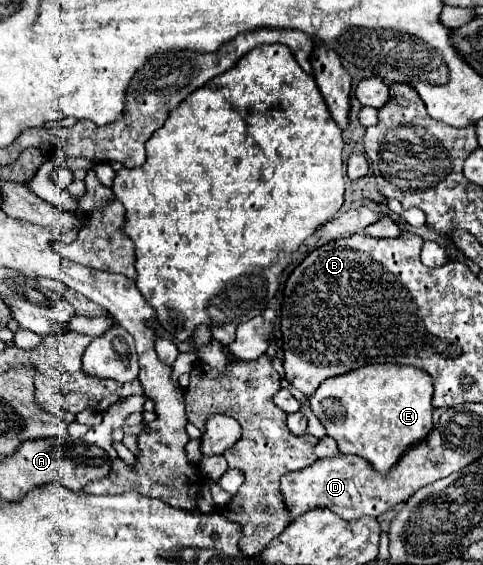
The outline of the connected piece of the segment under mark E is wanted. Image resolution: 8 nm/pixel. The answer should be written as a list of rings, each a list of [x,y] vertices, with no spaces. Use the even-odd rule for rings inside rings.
[[[372,364],[362,366],[352,372],[346,372],[336,378],[328,378],[322,386],[310,396],[310,408],[316,418],[326,428],[328,436],[338,442],[342,454],[356,454],[368,460],[382,476],[398,462],[398,456],[414,442],[428,436],[432,430],[432,380],[430,376],[414,366],[398,366],[398,364]]]

